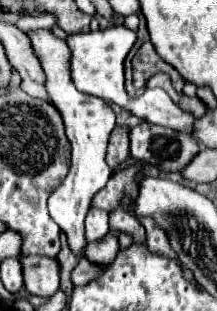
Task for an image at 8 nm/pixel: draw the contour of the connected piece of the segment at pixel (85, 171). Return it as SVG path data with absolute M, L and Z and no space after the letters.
M32 30L32 32L28 32L28 36L30 36L34 52L40 58L40 64L46 72L48 94L50 94L54 106L62 114L66 138L72 146L72 162L70 162L68 176L52 192L52 196L48 200L48 210L50 210L52 220L68 236L70 250L76 256L84 256L84 250L86 250L86 238L84 238L86 212L90 210L90 204L92 204L92 198L96 196L96 192L100 192L112 176L112 170L106 164L104 156L106 156L106 144L108 144L110 132L114 130L116 116L114 116L108 102L76 90L76 86L72 84L72 78L70 78L70 62L68 62L70 52L68 52L68 46L64 40L56 38L50 30Z

